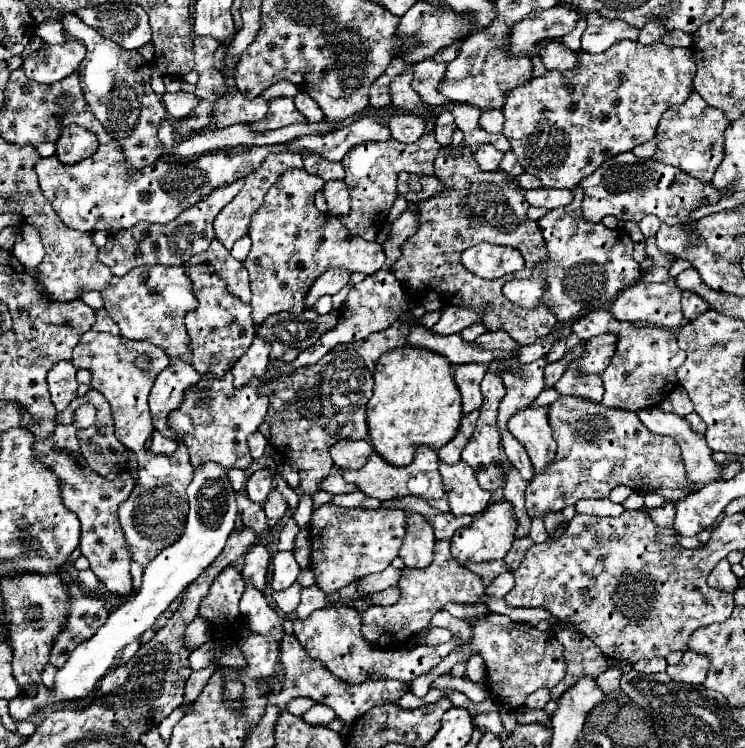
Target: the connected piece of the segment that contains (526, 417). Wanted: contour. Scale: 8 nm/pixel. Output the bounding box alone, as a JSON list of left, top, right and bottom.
[509,407,557,475]

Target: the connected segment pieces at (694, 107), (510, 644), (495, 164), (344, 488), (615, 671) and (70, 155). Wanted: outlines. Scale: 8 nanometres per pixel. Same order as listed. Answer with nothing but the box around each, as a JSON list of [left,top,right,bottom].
[[651,93,729,183],[465,611,565,709],[475,145,503,171],[319,471,357,495],[597,667,621,695],[57,125,99,165]]

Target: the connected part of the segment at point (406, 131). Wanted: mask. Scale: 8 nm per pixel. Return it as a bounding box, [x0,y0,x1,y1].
[381,113,425,143]

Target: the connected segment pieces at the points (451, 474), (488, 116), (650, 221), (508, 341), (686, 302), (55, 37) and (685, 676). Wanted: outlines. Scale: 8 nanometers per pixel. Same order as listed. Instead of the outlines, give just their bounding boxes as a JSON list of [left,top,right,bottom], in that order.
[[439,461,491,517],[479,109,503,133],[639,215,661,237],[475,331,517,351],[681,290,709,321],[37,19,65,43],[667,651,709,685]]

